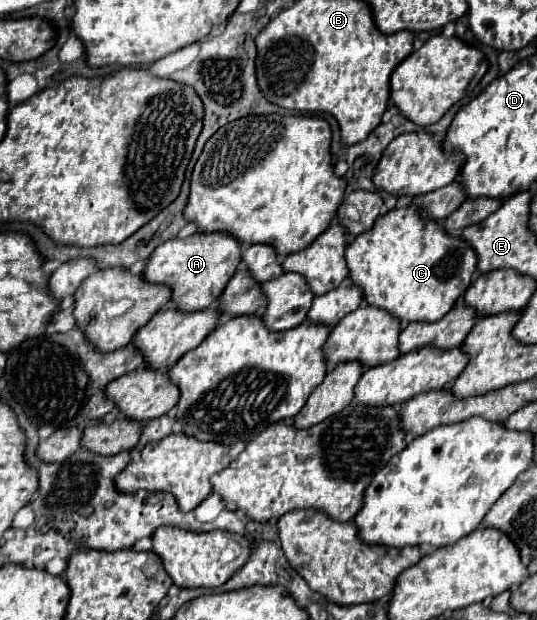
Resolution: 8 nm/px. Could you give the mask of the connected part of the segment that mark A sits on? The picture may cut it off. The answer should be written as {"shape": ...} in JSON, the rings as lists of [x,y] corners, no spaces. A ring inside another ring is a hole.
{"shape":[[[195,233],[185,239],[171,239],[161,243],[147,259],[143,279],[155,285],[167,285],[171,289],[173,307],[181,313],[195,313],[211,307],[227,281],[239,265],[241,245],[235,245],[225,233]]]}

